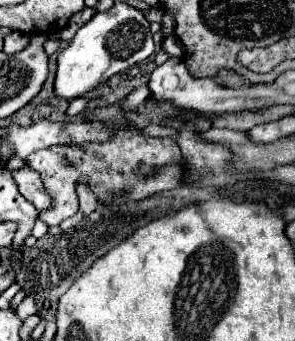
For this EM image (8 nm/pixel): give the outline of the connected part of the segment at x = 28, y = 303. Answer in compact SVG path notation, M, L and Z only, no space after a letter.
M26 296L26 298L24 298L20 304L18 304L16 312L18 312L18 316L20 316L22 320L26 320L30 314L36 314L36 312L38 312L38 308L36 308L34 298L32 298L32 296Z

